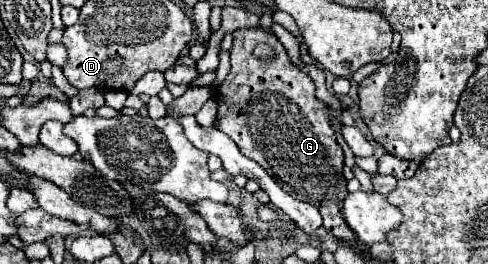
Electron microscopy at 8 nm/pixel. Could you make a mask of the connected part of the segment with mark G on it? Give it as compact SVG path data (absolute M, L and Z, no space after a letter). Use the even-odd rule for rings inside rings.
M256 26L234 34L234 48L230 50L232 70L224 84L214 90L214 98L218 100L216 128L232 138L246 158L258 162L286 194L316 206L330 234L346 238L346 242L356 242L354 232L346 226L340 212L348 190L342 176L344 152L328 122L330 108L316 98L314 82L292 64L274 32ZM260 42L272 44L276 50L276 58L270 64L252 54Z

